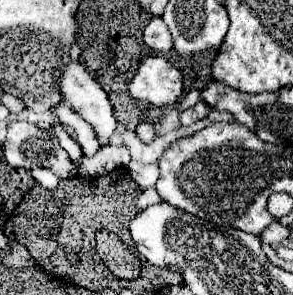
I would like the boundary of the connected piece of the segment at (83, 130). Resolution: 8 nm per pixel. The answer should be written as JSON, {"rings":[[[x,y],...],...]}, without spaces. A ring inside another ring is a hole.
{"rings":[[[59,103],[59,107],[55,107],[55,115],[59,117],[59,121],[65,121],[65,125],[73,129],[77,143],[81,145],[81,149],[87,157],[92,157],[101,147],[93,125],[87,123],[83,117],[79,117],[75,111],[71,111],[71,107],[67,103]]]}

